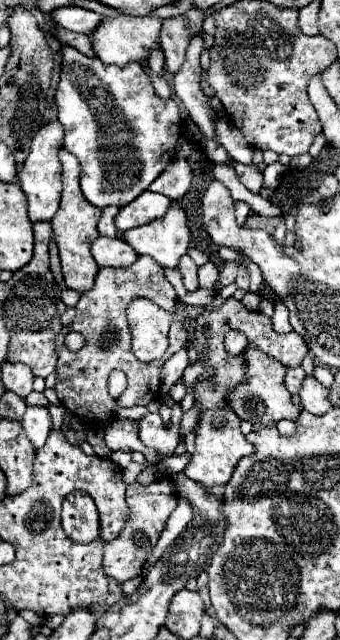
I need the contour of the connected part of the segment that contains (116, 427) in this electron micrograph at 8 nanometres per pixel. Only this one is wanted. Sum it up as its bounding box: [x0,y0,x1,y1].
[105,419,145,451]

